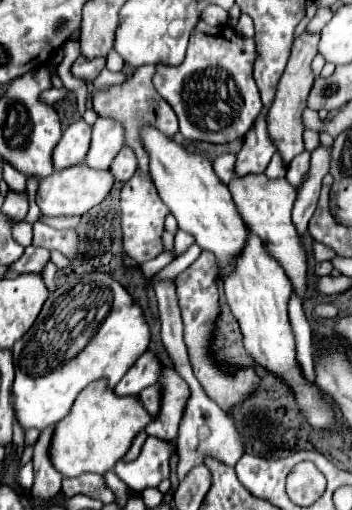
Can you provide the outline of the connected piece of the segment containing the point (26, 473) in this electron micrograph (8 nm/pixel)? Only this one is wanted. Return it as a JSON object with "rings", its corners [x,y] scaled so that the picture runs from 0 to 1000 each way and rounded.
{"rings":[[[88,904],[60,916],[48,943],[54,943],[54,951],[60,951],[65,963],[82,963],[88,959],[88,951],[94,951],[94,908]]]}

